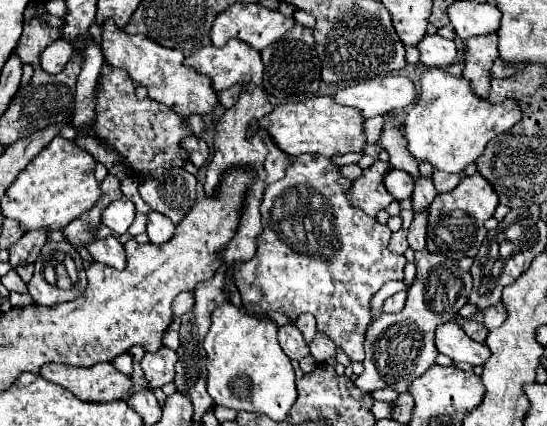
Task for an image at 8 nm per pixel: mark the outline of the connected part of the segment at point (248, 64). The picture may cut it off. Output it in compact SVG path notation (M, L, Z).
M231 39L227 41L225 47L201 47L197 49L191 57L187 57L183 61L187 67L193 67L197 73L205 75L211 79L211 87L215 91L223 91L229 89L237 83L261 83L263 81L263 63L261 63L261 55L259 51L251 49L247 43L239 41L239 39Z

